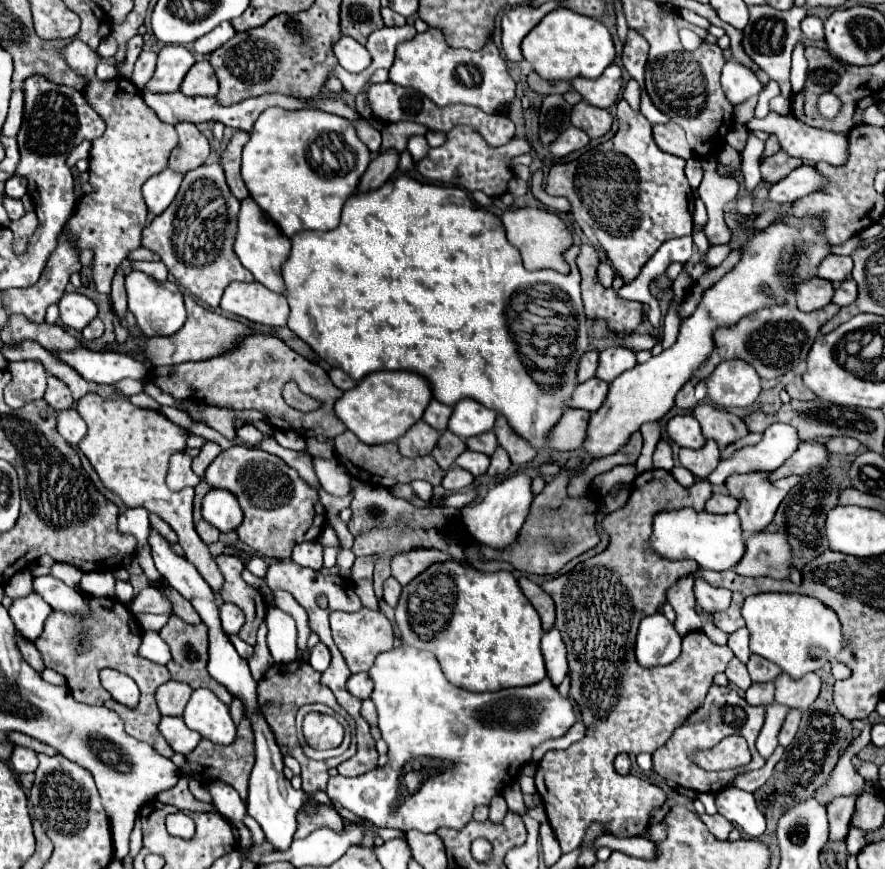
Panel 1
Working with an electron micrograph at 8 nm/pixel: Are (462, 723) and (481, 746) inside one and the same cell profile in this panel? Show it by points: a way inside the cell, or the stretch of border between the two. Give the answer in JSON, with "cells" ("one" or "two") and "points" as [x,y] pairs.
{"cells":"one","points":[[480,731]]}

